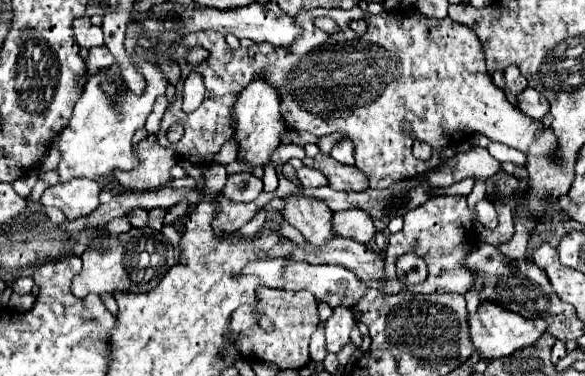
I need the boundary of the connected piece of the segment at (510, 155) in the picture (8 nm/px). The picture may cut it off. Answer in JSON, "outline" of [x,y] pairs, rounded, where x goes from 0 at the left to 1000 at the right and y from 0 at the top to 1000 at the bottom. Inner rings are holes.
{"outline":[[[839,378],[836,383],[836,410],[846,420],[846,426],[853,426],[853,431],[874,431],[874,436],[884,436],[884,441],[901,441],[901,415],[897,410],[887,410],[884,399],[874,399],[874,394],[867,394],[867,388],[860,388],[860,383],[850,383],[850,378]]]}

